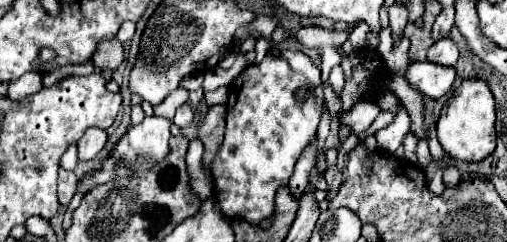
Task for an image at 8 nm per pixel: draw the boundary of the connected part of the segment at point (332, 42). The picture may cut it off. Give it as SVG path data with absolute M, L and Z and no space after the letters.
M301 26L299 32L295 32L295 38L307 46L319 52L321 56L321 79L323 89L327 86L329 72L333 66L341 64L341 56L337 48L348 38L345 33L337 33L321 26Z

